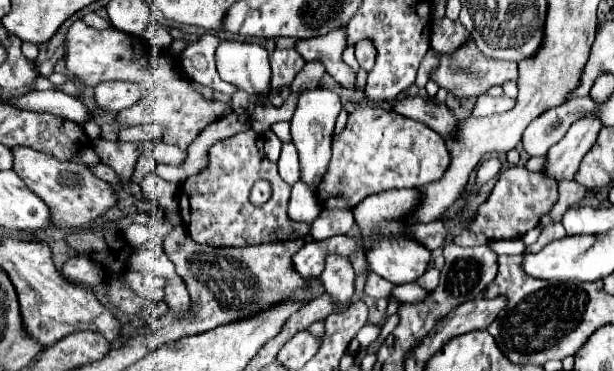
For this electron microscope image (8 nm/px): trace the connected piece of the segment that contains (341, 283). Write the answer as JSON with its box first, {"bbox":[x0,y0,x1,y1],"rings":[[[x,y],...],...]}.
{"bbox":[320,255,354,309],"rings":[[[328,255],[326,257],[326,269],[320,275],[324,291],[332,297],[334,305],[338,309],[348,307],[354,297],[354,269],[346,257],[340,255]]]}

